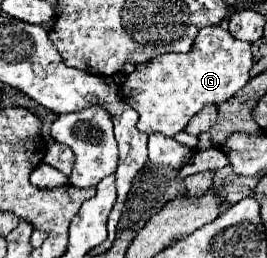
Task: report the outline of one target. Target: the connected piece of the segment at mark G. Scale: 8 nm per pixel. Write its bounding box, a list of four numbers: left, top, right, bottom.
[120,25,250,137]

